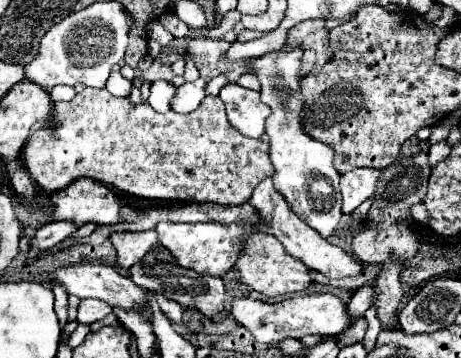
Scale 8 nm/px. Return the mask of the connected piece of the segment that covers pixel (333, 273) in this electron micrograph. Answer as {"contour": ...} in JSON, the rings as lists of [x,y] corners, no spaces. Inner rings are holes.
{"contour":[[[265,177],[265,181],[261,181],[257,187],[255,187],[255,191],[253,191],[253,195],[251,195],[251,199],[249,199],[249,203],[257,209],[257,213],[261,213],[261,217],[265,219],[265,223],[269,225],[267,229],[263,229],[263,231],[267,231],[267,233],[273,233],[281,243],[283,243],[283,247],[287,249],[287,253],[291,253],[293,257],[297,257],[299,261],[303,261],[305,265],[307,265],[307,269],[315,269],[315,271],[321,271],[323,275],[327,275],[329,279],[339,279],[339,277],[347,277],[347,275],[357,275],[357,273],[361,273],[361,263],[357,263],[351,255],[347,255],[341,247],[337,247],[337,245],[331,245],[325,237],[321,237],[315,229],[311,229],[305,221],[301,221],[297,215],[295,215],[295,211],[289,207],[289,201],[273,187],[273,179],[271,177]]]}

